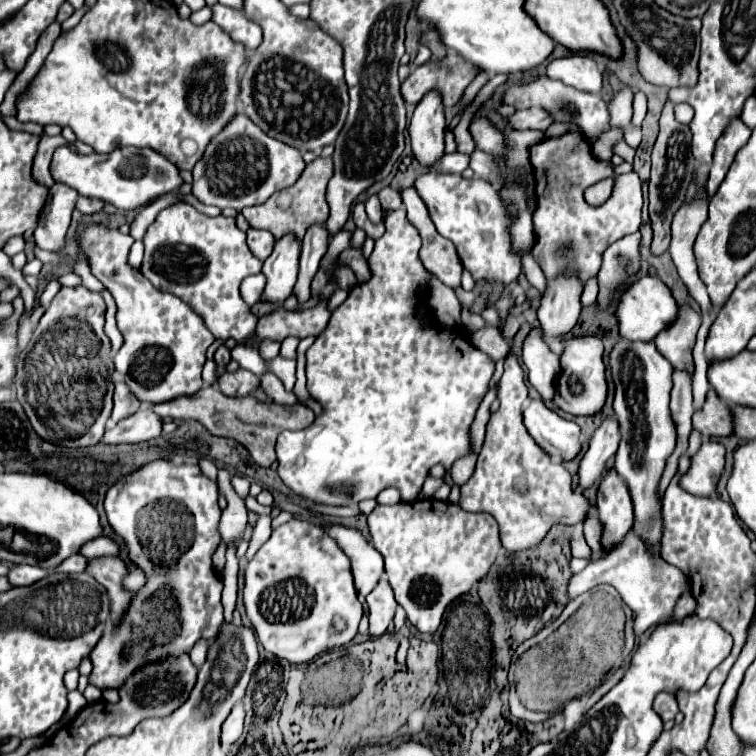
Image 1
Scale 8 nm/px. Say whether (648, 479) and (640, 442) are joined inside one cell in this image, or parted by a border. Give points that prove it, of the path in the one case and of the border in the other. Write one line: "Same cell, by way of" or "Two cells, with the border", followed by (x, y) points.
Same cell, by way of (646, 464)

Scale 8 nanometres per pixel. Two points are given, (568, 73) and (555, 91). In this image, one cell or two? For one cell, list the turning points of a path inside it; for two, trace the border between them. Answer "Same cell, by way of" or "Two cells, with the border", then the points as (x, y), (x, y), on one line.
Two cells, with the border (546, 74), (547, 76), (550, 76), (550, 79), (561, 81), (562, 83), (565, 83), (567, 86), (578, 88), (580, 91), (601, 94)

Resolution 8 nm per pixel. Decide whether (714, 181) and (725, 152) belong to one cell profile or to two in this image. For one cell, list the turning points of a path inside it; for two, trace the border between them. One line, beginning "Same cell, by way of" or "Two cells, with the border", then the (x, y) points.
Same cell, by way of (718, 165)

